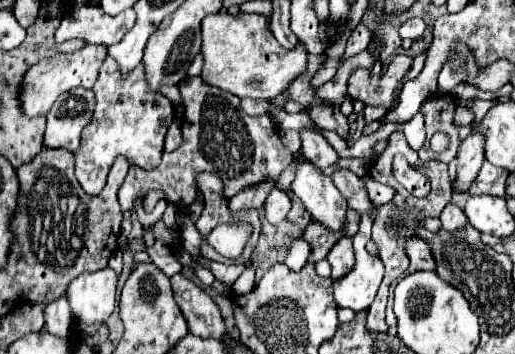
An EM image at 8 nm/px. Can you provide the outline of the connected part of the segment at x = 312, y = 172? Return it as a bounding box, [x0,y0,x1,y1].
[291,151,347,231]

